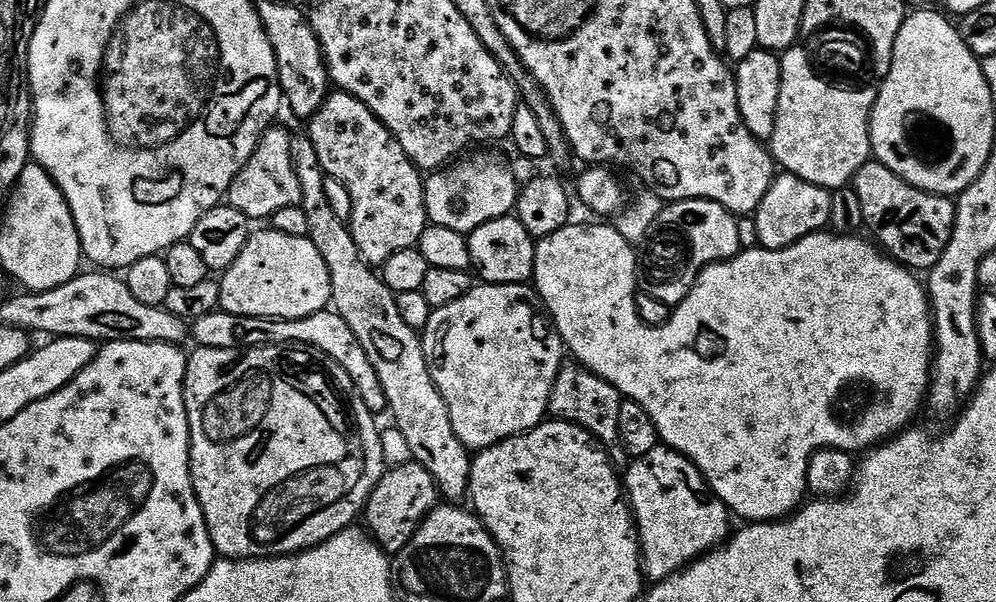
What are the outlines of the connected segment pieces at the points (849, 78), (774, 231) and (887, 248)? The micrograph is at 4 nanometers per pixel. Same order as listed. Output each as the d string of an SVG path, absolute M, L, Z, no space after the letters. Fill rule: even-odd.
M828 16L828 20L824 20L824 24L816 24L816 28L800 28L800 40L819 75L841 88L855 89L859 84L872 86L888 77L888 69L876 53L876 39L868 28L864 28L864 24L860 24L860 20L852 20L848 16Z
M777 175L766 198L754 213L758 230L758 245L766 250L782 250L794 246L802 238L825 231L831 225L830 202L832 192L822 186L814 186L797 176Z
M869 162L858 170L854 187L858 202L862 202L867 231L873 232L871 235L878 241L879 247L909 270L931 270L952 241L956 200L951 196L918 190L879 162Z

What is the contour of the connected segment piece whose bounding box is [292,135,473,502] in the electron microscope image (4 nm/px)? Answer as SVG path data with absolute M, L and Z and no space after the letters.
M297 135L293 139L292 157L300 182L300 207L309 226L307 237L318 246L318 254L322 254L330 270L331 307L347 322L350 330L354 330L354 338L358 338L362 350L366 350L366 358L370 358L388 402L387 409L396 419L393 420L394 426L402 438L406 438L406 446L410 446L411 459L432 475L437 493L445 501L460 502L463 496L465 499L469 495L473 457L458 434L454 434L450 410L428 369L421 337L402 322L397 293L386 286L383 275L358 250L351 227L334 214L330 198L326 198L324 169L307 135Z

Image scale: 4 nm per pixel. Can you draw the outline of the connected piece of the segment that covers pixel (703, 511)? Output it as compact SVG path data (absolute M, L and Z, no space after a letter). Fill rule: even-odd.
M661 446L650 450L650 454L635 457L631 463L628 476L626 472L626 496L640 534L644 575L649 581L669 580L705 554L719 549L729 539L733 531L730 509L719 500L699 468L688 457L673 448Z

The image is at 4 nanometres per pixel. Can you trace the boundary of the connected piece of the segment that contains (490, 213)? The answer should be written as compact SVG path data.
M467 156L431 173L424 182L424 205L428 211L429 221L438 226L446 226L446 230L458 230L465 234L473 232L486 222L509 215L516 207L518 195L515 174L498 157Z

